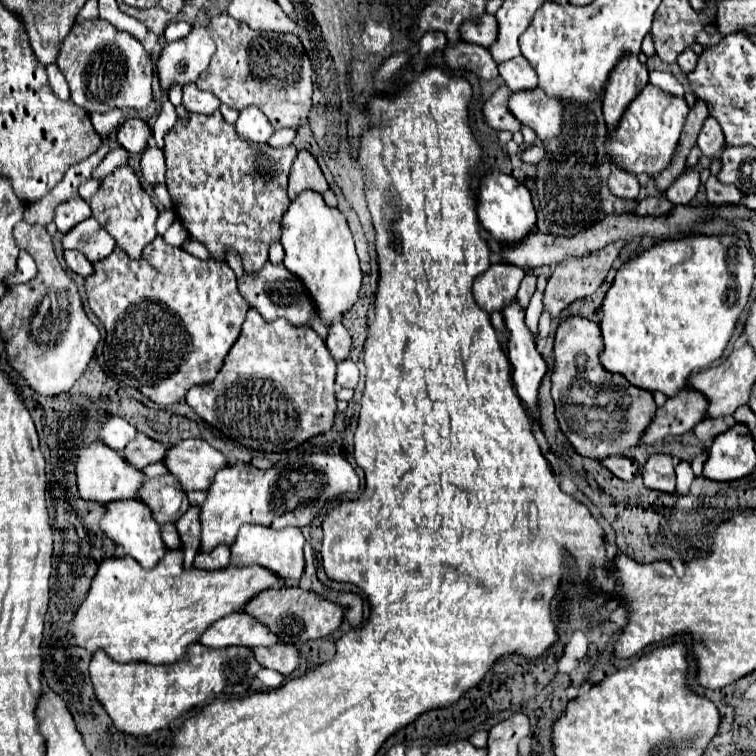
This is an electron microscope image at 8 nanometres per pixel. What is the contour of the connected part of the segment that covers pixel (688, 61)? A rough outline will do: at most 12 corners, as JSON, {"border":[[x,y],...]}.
{"border":[[690,48],[678,56],[684,74],[696,68],[698,56]]}

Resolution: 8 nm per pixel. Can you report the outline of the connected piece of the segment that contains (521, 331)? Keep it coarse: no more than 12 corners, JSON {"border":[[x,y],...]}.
{"border":[[518,300],[502,308],[508,360],[526,410],[538,420],[546,362]]}

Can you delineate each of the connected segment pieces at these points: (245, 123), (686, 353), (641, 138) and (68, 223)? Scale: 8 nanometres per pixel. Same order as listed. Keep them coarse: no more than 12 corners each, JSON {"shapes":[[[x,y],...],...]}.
{"shapes":[[[244,108],[234,126],[242,140],[268,142],[274,134],[258,108]],[[738,236],[664,240],[602,302],[604,370],[672,398],[754,282]],[[654,84],[606,134],[620,170],[658,174],[686,122],[684,98]],[[74,196],[56,208],[54,224],[66,234],[92,216],[88,202]]]}

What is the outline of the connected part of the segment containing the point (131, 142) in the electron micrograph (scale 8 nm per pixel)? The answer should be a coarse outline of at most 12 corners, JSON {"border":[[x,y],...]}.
{"border":[[140,118],[124,120],[116,140],[130,154],[150,144],[152,132]]}

